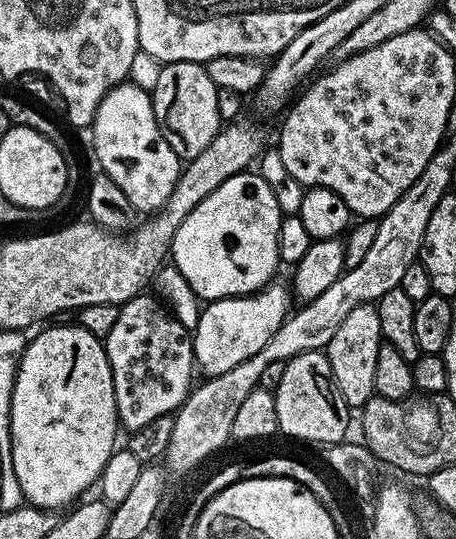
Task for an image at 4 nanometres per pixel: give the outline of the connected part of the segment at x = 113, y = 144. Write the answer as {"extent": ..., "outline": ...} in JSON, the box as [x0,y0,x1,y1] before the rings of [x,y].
{"extent":[90,82,182,213],"outline":[[[134,82],[121,83],[102,101],[102,105],[96,114],[96,122],[90,128],[92,134],[92,143],[96,146],[96,159],[100,162],[99,170],[126,193],[130,201],[133,212],[155,213],[161,211],[170,201],[174,189],[178,185],[182,174],[182,161],[170,149],[166,137],[156,120],[156,114],[152,108],[152,97],[147,91],[143,91],[138,84]]]}

